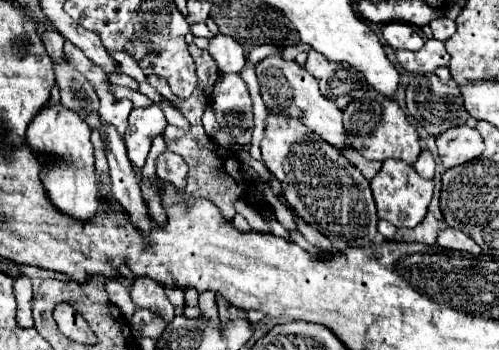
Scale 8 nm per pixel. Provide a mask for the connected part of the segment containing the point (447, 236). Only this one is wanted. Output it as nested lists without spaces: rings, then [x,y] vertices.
[[[445,228],[439,232],[437,236],[437,244],[441,248],[449,248],[449,250],[463,250],[463,252],[471,252],[471,254],[481,254],[481,248],[477,246],[477,242],[467,236],[461,230],[455,228]]]

